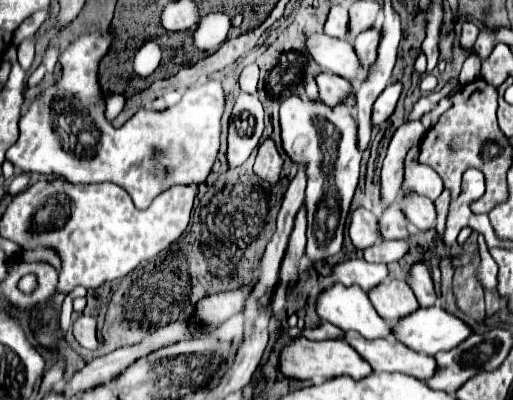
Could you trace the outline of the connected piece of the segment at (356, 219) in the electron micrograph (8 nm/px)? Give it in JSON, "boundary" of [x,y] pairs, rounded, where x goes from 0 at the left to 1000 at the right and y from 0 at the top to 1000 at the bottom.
{"boundary":[[[696,520],[684,540],[680,590],[684,590],[684,605],[696,625],[712,625],[715,615],[727,615],[727,610],[743,605],[735,540],[727,530],[712,525],[712,520]]]}

